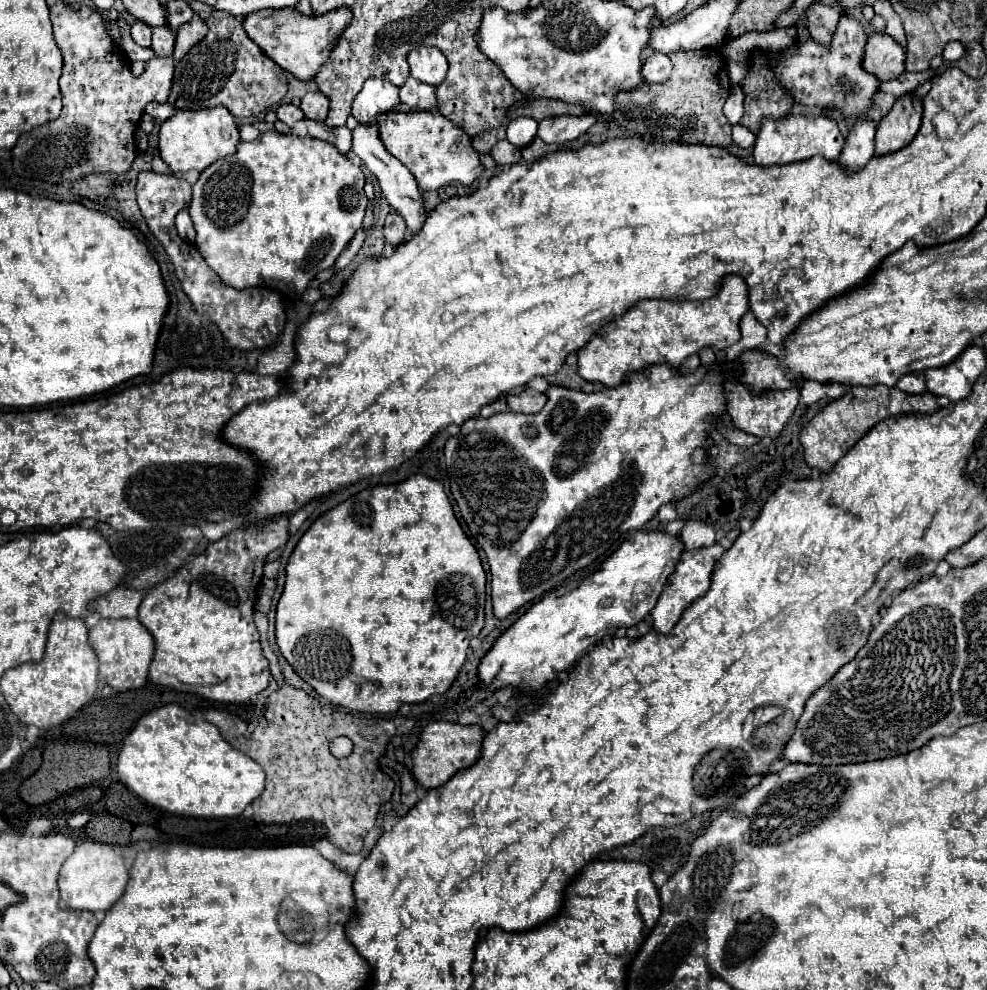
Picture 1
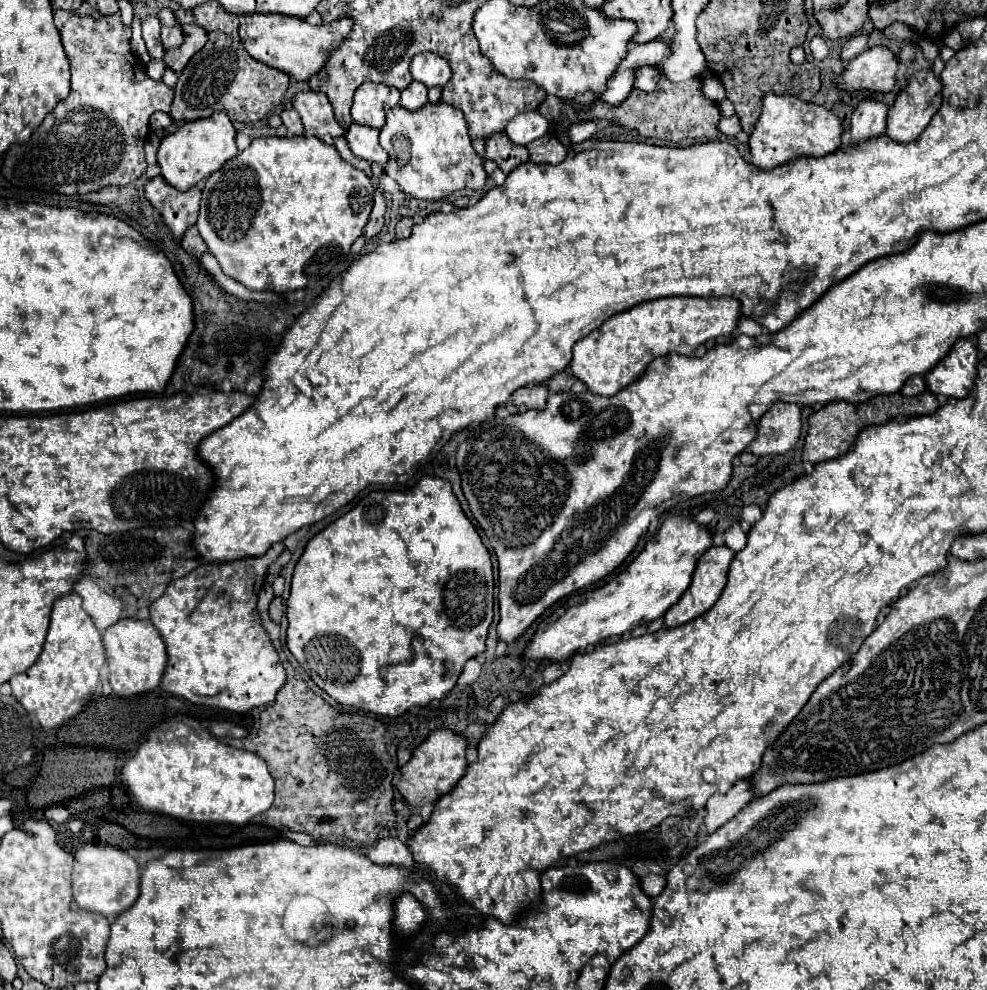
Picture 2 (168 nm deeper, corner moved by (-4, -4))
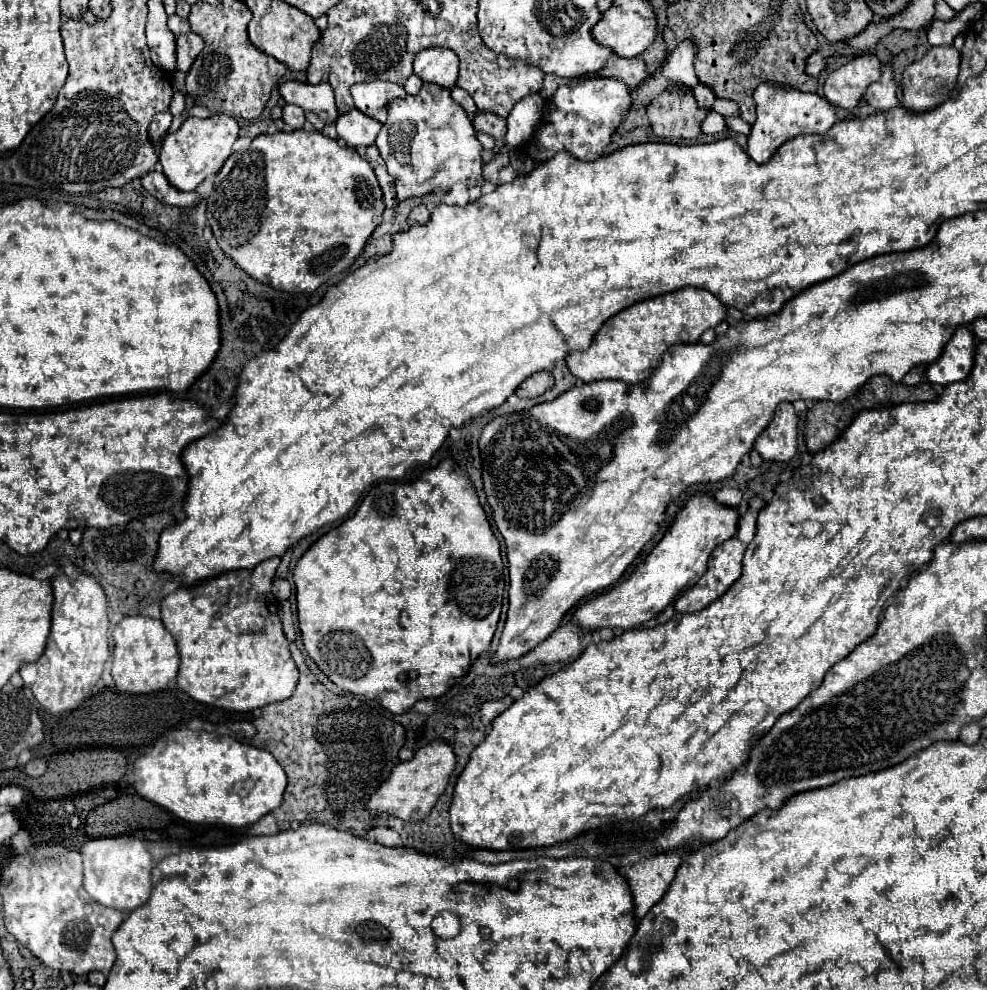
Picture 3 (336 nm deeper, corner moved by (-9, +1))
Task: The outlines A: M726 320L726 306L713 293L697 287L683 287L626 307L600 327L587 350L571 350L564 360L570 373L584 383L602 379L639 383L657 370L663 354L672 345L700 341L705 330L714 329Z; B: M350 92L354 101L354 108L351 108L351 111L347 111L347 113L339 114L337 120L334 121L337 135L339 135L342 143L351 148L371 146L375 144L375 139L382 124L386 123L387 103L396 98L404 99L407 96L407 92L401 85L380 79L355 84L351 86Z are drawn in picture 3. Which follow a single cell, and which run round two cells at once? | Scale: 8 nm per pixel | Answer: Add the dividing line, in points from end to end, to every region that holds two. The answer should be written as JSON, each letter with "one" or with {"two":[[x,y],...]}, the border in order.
{"A":"one","B":{"two":[[354,108],[376,119],[381,124]]}}

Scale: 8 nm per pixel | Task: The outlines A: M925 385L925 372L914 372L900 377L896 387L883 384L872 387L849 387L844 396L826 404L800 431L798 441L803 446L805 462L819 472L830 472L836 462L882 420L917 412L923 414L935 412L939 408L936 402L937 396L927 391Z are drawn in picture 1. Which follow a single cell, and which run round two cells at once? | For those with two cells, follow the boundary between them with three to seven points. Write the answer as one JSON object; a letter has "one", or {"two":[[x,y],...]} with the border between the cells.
{"A":{"two":[[896,387],[909,393],[926,391]]}}

